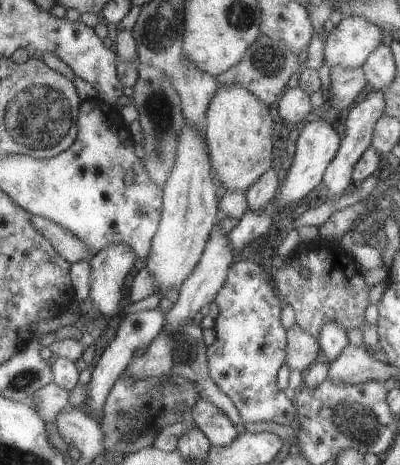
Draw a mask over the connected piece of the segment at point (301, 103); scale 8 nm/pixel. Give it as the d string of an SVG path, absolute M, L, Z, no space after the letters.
M292 87L279 98L275 111L287 128L295 129L295 124L305 119L313 109L309 103L309 95L301 87Z

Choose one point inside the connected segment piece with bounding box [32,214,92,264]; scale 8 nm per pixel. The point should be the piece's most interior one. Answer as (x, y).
(67, 243)

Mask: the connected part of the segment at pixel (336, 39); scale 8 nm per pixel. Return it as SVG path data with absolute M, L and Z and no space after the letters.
M344 17L324 39L323 64L356 69L381 43L381 30L364 18Z

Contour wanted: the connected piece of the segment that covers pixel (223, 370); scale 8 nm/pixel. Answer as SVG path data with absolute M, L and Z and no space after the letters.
M235 259L212 301L217 305L218 315L213 326L215 339L206 348L211 380L233 403L243 424L271 421L278 425L294 425L294 403L275 385L277 370L285 356L286 331L279 323L279 311L284 304L268 275L250 260Z

